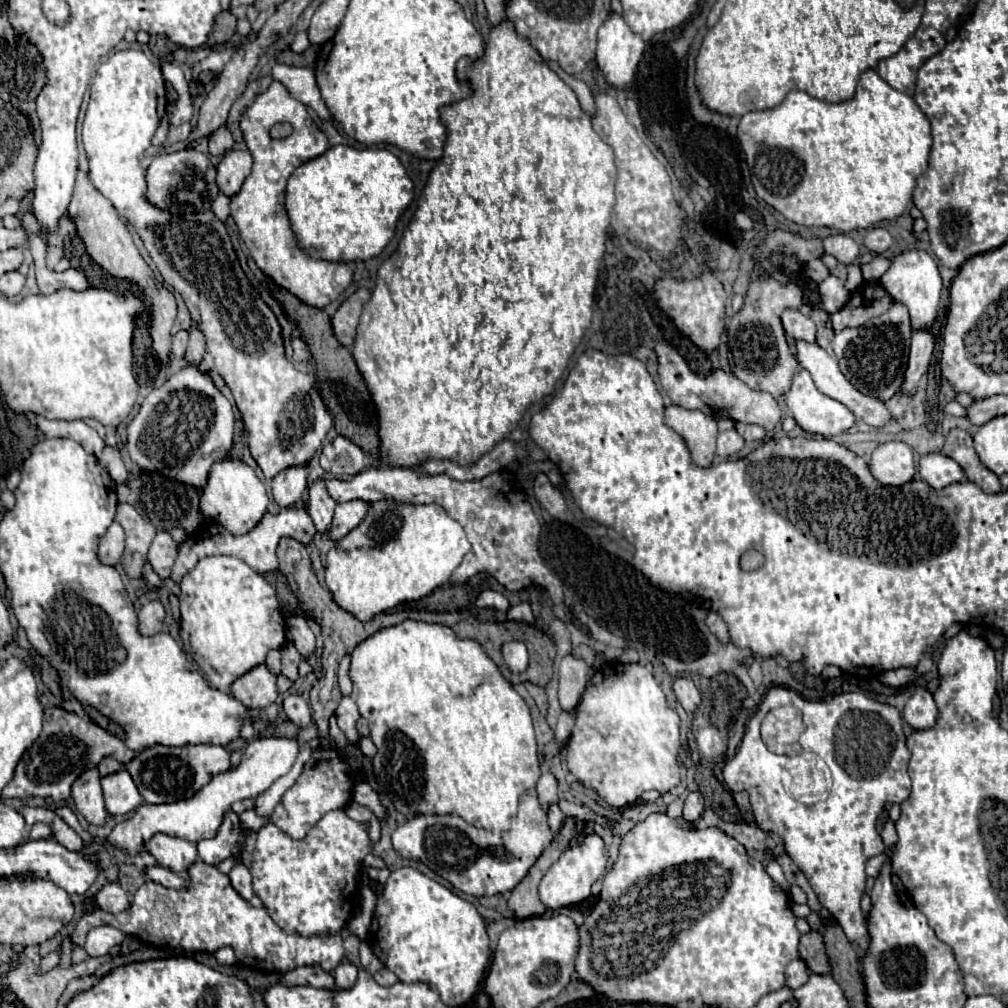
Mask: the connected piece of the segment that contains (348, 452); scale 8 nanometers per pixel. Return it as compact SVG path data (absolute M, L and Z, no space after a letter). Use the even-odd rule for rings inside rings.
M341 435L323 445L319 463L327 473L335 475L355 475L367 467L363 451Z

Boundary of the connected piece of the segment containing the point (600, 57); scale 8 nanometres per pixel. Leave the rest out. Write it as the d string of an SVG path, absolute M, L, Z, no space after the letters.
M611 11L607 21L601 25L601 29L597 33L597 65L603 71L605 79L617 89L623 89L625 85L629 85L633 81L635 69L637 69L645 49L645 41L637 33L631 31L631 27L625 23L625 19L619 13Z

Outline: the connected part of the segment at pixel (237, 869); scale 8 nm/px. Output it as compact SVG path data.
M237 861L235 863L235 867L231 869L231 873L229 873L229 879L231 879L231 885L233 885L233 889L243 897L243 899L251 899L253 897L253 887L251 887L251 873L249 873L249 869L241 863L241 861Z

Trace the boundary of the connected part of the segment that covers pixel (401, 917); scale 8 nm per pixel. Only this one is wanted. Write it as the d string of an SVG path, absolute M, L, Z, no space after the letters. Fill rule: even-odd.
M401 867L389 875L383 895L377 899L377 909L369 927L367 943L371 951L381 959L381 963L399 977L399 981L429 983L451 1007L459 1007L473 997L491 957L485 921L483 917L479 917L477 907L461 899L441 883L433 881L431 877L423 875L415 867Z

